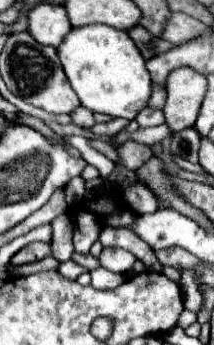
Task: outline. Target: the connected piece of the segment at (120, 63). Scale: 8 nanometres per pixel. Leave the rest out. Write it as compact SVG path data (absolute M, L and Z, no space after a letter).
M106 24L72 28L58 46L58 56L82 106L92 112L134 120L152 96L152 80L146 62L142 54L138 54L134 40L124 30Z

